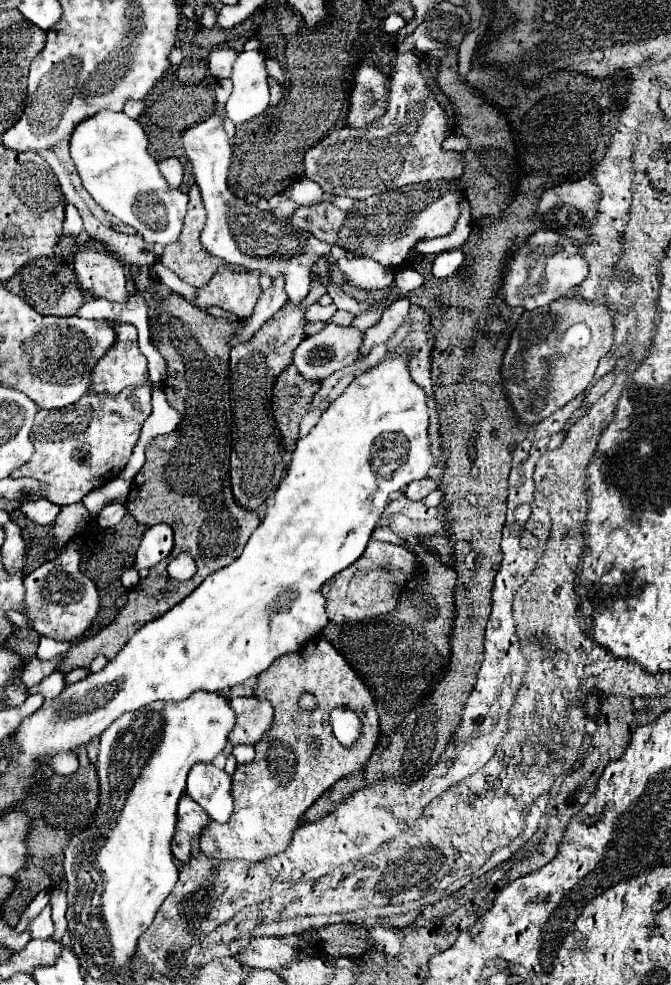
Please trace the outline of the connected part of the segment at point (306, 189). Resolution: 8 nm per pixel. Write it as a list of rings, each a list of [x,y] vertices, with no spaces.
[[[300,179],[296,183],[292,183],[290,187],[286,187],[282,191],[282,195],[290,201],[294,201],[298,207],[310,207],[316,203],[322,203],[324,191],[320,189],[320,185],[316,185],[310,179]]]

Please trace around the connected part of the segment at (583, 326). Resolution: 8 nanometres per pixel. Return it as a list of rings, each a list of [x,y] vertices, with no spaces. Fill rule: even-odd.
[[[562,297],[534,311],[524,311],[510,337],[502,363],[504,387],[520,421],[534,423],[564,407],[590,385],[598,361],[614,343],[614,313],[608,305],[582,297]],[[576,333],[584,333],[576,337]]]

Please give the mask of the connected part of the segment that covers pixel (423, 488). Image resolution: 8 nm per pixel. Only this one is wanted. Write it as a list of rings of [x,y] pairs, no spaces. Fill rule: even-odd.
[[[420,479],[420,481],[412,481],[408,487],[406,487],[406,497],[412,499],[412,501],[420,501],[424,499],[430,491],[438,489],[438,483],[432,481],[432,479]]]

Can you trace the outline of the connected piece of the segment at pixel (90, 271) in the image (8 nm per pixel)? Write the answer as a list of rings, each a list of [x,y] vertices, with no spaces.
[[[82,243],[74,255],[74,271],[84,289],[108,301],[126,301],[126,275],[120,263],[102,249]]]

